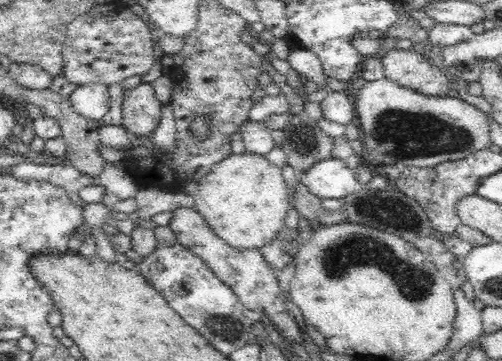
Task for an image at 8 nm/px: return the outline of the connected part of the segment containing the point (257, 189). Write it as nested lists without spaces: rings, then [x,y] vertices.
[[[252,152],[230,154],[200,182],[194,198],[194,209],[199,211],[219,238],[236,249],[260,249],[270,243],[284,226],[286,212],[291,205],[283,169]]]

